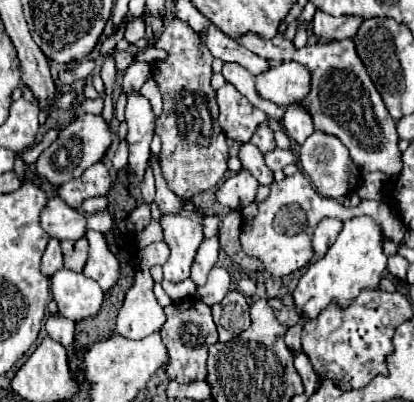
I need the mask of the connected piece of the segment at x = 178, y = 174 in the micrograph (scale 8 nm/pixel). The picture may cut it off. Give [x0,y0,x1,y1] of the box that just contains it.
[156,17,228,199]

